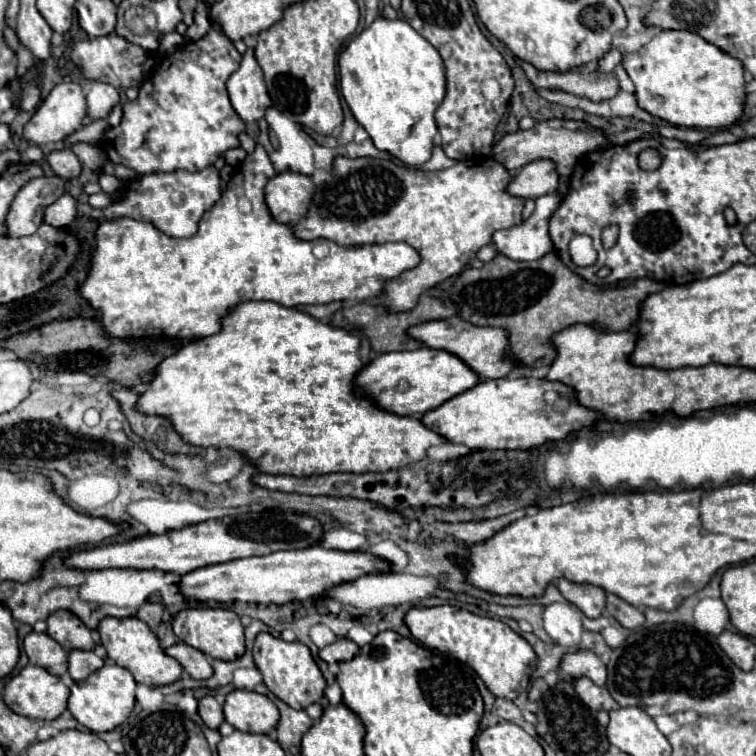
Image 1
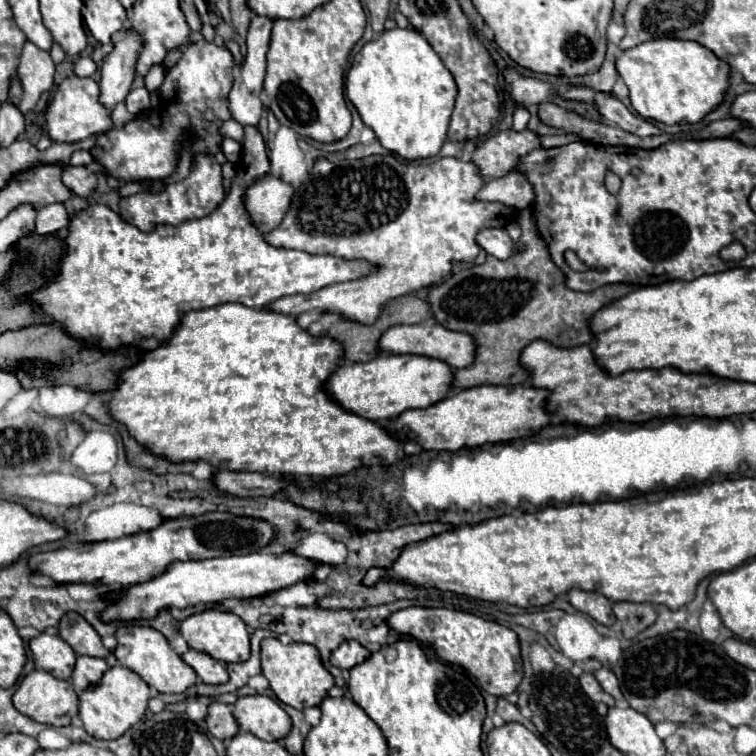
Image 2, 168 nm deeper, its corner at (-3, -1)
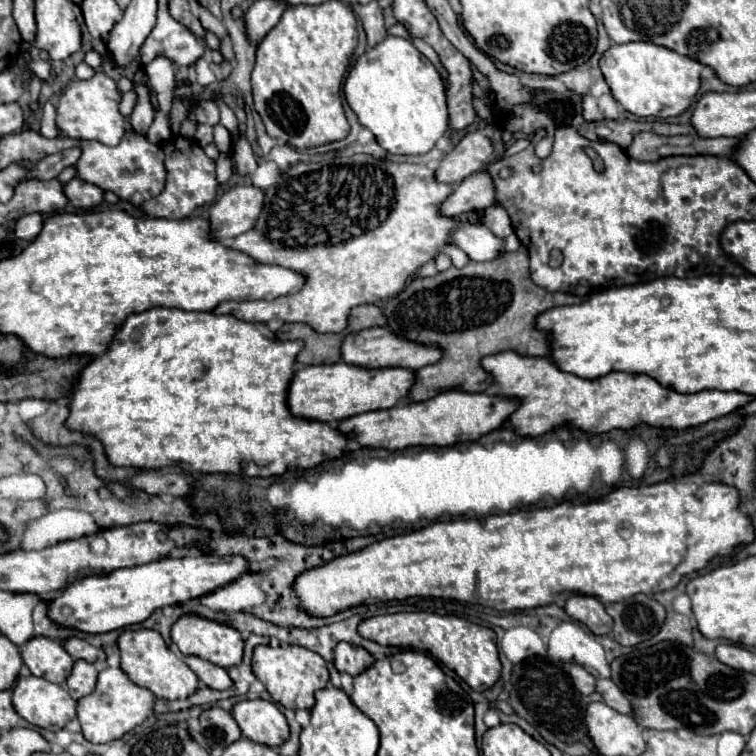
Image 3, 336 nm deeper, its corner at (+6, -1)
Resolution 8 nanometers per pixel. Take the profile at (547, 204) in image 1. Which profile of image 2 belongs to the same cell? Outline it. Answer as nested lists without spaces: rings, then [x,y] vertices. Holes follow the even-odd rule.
[[[483,229],[477,235],[477,243],[481,249],[485,249],[489,255],[497,259],[509,259],[511,251],[519,251],[515,247],[515,241],[509,237],[505,229]]]

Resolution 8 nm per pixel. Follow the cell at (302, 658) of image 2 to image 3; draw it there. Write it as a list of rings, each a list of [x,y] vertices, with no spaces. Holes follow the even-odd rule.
[[[258,645],[252,657],[252,671],[266,685],[272,699],[286,709],[312,709],[314,691],[324,689],[330,679],[326,661],[318,653],[300,645],[280,645],[276,649],[270,645]]]

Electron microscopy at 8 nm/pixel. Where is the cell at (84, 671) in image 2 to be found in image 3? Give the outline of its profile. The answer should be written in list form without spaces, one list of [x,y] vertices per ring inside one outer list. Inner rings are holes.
[[[76,661],[72,673],[70,673],[68,681],[66,681],[70,697],[78,701],[78,699],[90,695],[94,691],[96,677],[98,677],[98,671],[96,671],[96,667],[92,663],[88,663],[88,661]]]

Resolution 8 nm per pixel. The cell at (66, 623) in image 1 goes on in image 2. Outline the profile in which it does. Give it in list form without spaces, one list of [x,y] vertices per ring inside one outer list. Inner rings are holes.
[[[79,613],[63,615],[63,619],[59,621],[59,637],[67,641],[77,655],[91,655],[91,657],[109,655],[97,631]]]

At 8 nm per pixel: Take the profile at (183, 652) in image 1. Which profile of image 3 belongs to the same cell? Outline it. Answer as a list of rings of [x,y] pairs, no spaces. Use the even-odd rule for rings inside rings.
[[[192,655],[186,657],[184,661],[198,675],[198,679],[206,687],[210,687],[210,689],[228,689],[228,687],[232,687],[232,679],[230,679],[230,675],[224,667],[212,665],[210,661],[204,661],[204,659],[192,657]]]

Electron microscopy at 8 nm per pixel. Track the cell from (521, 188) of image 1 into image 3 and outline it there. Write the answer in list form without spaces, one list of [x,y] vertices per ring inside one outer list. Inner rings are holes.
[[[486,171],[466,177],[438,207],[444,217],[458,217],[468,211],[484,211],[496,203],[494,185]]]

